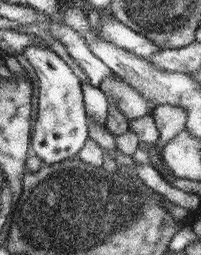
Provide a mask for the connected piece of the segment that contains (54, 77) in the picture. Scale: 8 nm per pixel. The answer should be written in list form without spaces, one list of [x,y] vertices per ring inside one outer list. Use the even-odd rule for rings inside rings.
[[[27,45],[21,53],[34,67],[38,77],[38,114],[34,125],[32,147],[41,165],[56,164],[77,156],[88,137],[88,125],[80,79],[52,48]]]

